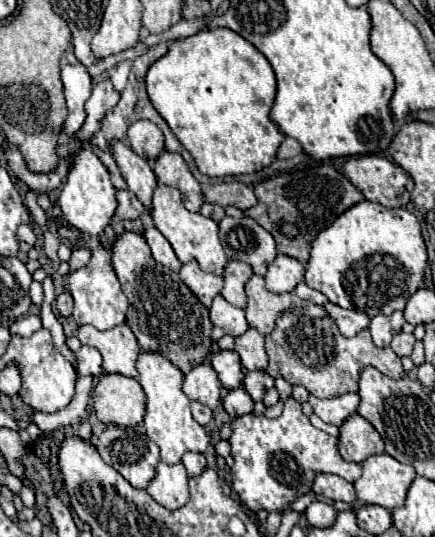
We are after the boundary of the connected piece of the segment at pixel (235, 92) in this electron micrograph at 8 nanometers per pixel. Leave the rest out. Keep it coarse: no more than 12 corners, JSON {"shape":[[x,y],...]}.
{"shape":[[231,29],[173,41],[145,85],[203,175],[285,137],[269,61]]}

